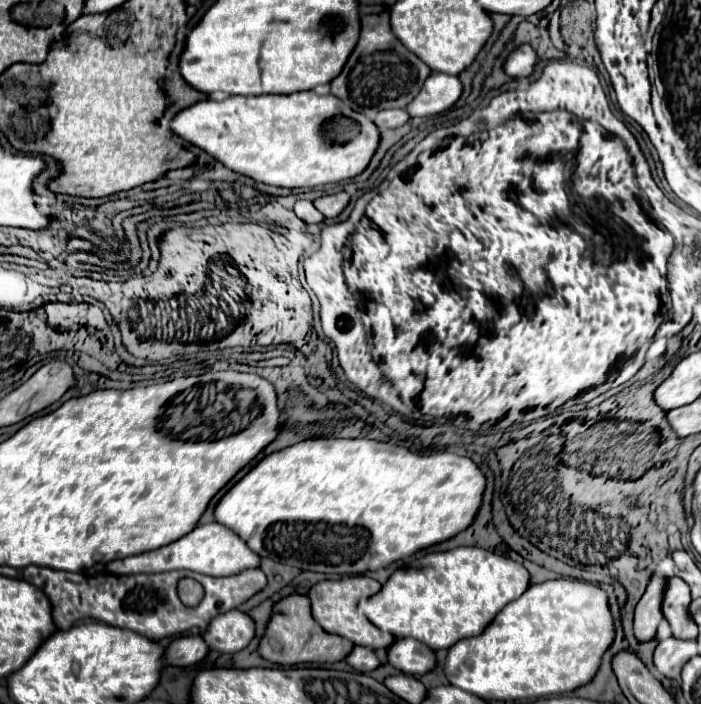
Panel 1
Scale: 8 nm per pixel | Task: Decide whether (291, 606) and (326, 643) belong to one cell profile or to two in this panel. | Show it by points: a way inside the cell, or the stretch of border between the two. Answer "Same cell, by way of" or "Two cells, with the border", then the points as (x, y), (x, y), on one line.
Same cell, by way of (305, 625)

